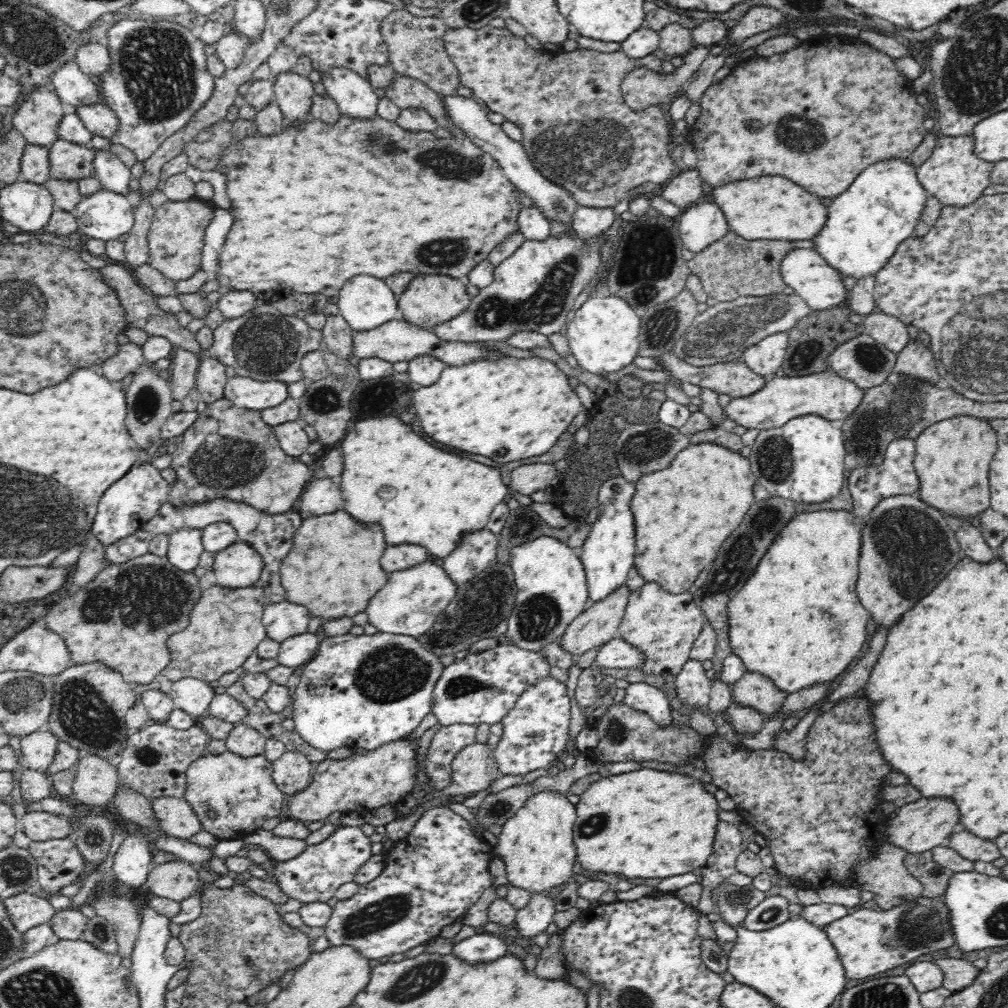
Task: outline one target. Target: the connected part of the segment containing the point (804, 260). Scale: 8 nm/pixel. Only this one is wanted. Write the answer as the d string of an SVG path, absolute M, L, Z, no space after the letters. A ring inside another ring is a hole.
M798 248L788 252L780 262L780 275L782 275L784 284L790 286L794 294L802 297L812 311L845 305L848 298L848 292L838 271L830 267L824 257L813 249Z

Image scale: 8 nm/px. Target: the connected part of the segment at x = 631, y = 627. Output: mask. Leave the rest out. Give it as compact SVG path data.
M645 582L643 586L640 586L636 591L629 594L628 604L626 605L624 616L621 620L619 626L618 637L620 639L624 639L624 641L628 641L632 647L636 648L636 650L642 653L642 664L640 666L636 666L644 675L658 675L663 678L666 676L676 676L684 666L684 663L690 660L690 651L694 641L699 637L699 634L702 632L703 624L705 623L704 613L700 611L698 605L694 603L694 597L690 593L668 593L665 592L658 584L654 582Z

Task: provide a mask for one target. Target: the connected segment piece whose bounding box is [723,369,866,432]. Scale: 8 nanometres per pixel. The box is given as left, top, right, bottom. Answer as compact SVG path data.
M828 369L808 376L781 375L768 378L758 392L750 396L733 398L723 411L726 418L730 418L739 426L760 432L780 428L799 416L816 415L830 421L844 420L858 408L865 393L856 383Z

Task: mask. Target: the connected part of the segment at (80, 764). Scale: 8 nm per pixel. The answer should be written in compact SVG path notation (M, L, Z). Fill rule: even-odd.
M86 755L78 759L74 774L74 796L88 806L104 806L118 792L120 778L115 762Z

